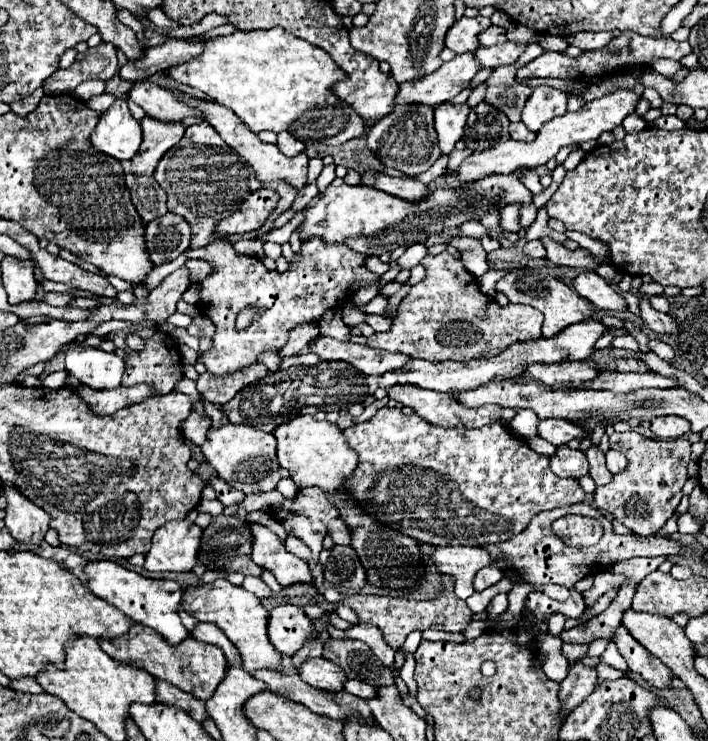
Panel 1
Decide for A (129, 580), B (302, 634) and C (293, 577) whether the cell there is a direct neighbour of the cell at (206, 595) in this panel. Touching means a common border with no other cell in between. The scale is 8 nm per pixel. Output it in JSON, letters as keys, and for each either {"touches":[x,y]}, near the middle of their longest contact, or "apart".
{"A":{"touches":[182,595]},"B":{"touches":[269,637]},"C":"apart"}

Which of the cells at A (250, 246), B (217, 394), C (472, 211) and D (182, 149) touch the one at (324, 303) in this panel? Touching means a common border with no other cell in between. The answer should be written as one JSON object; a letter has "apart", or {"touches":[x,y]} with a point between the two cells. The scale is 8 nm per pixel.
{"A":{"touches":[244,253]},"B":{"touches":[230,371]},"C":{"touches":[336,244]},"D":{"touches":[224,219]}}

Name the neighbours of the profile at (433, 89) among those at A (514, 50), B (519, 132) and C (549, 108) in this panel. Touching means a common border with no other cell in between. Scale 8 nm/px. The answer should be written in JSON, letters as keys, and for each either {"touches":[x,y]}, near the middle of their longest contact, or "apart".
{"A":{"touches":[476,60]},"B":"apart","C":"apart"}

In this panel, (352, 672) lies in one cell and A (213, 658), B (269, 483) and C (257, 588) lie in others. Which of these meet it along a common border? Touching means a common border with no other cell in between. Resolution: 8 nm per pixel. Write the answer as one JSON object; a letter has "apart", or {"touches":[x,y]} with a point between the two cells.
{"A":"apart","B":"apart","C":"apart"}

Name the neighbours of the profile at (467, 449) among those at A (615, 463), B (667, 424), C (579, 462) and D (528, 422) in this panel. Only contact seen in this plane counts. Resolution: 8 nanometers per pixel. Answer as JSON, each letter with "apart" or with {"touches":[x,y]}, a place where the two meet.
{"A":"apart","B":"apart","C":{"touches":[557,474]},"D":{"touches":[514,433]}}

